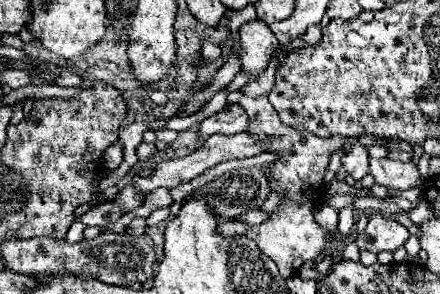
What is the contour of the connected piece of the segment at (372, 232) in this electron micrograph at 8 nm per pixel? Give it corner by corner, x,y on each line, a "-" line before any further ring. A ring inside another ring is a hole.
375,214
371,216
365,234
357,236
357,246
359,250
369,250
369,252
395,252
399,246
403,246
409,240
409,230
405,226
401,226
399,222
383,216
383,214

